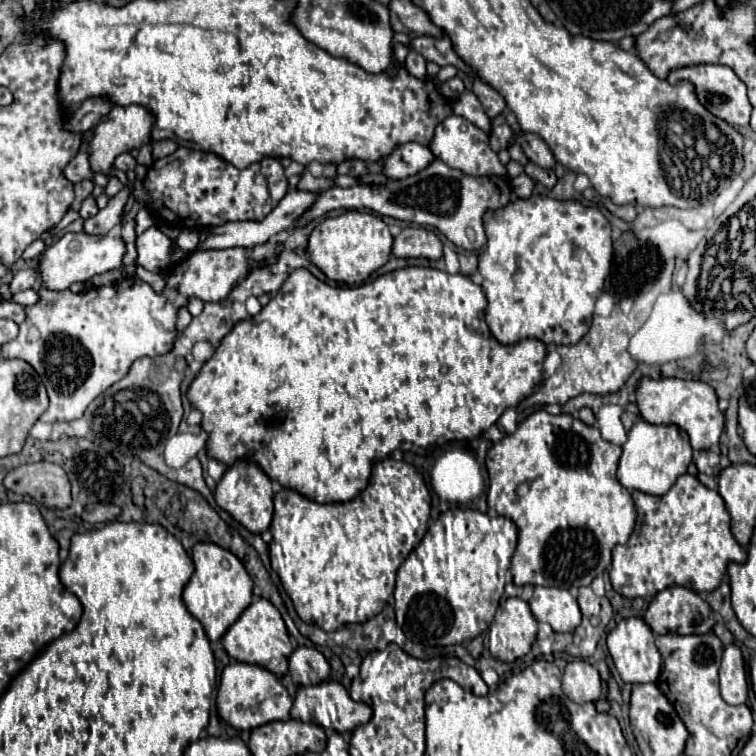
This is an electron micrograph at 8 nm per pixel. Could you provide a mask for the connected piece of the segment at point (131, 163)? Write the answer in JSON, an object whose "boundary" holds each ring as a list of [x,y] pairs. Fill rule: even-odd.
{"boundary":[[[123,153],[123,155],[119,155],[119,157],[113,161],[113,167],[115,167],[117,171],[127,173],[127,171],[133,171],[133,169],[137,167],[137,161],[135,161],[129,153]]]}

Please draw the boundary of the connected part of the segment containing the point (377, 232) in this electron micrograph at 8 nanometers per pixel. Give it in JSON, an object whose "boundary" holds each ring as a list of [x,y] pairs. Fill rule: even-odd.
{"boundary":[[[345,211],[337,217],[323,219],[309,237],[311,261],[333,281],[345,285],[363,283],[373,271],[383,267],[391,255],[393,237],[381,217],[367,211]]]}

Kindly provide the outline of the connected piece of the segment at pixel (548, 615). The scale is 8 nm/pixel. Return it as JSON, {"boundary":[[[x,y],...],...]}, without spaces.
{"boundary":[[[535,587],[529,607],[537,621],[549,623],[557,633],[573,631],[581,623],[577,599],[573,599],[567,589]]]}

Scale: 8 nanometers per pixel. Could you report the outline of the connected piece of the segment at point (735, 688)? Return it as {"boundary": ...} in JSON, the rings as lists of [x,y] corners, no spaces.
{"boundary":[[[729,645],[723,653],[723,663],[719,667],[719,689],[721,697],[729,705],[743,705],[747,701],[747,673],[739,647]]]}

